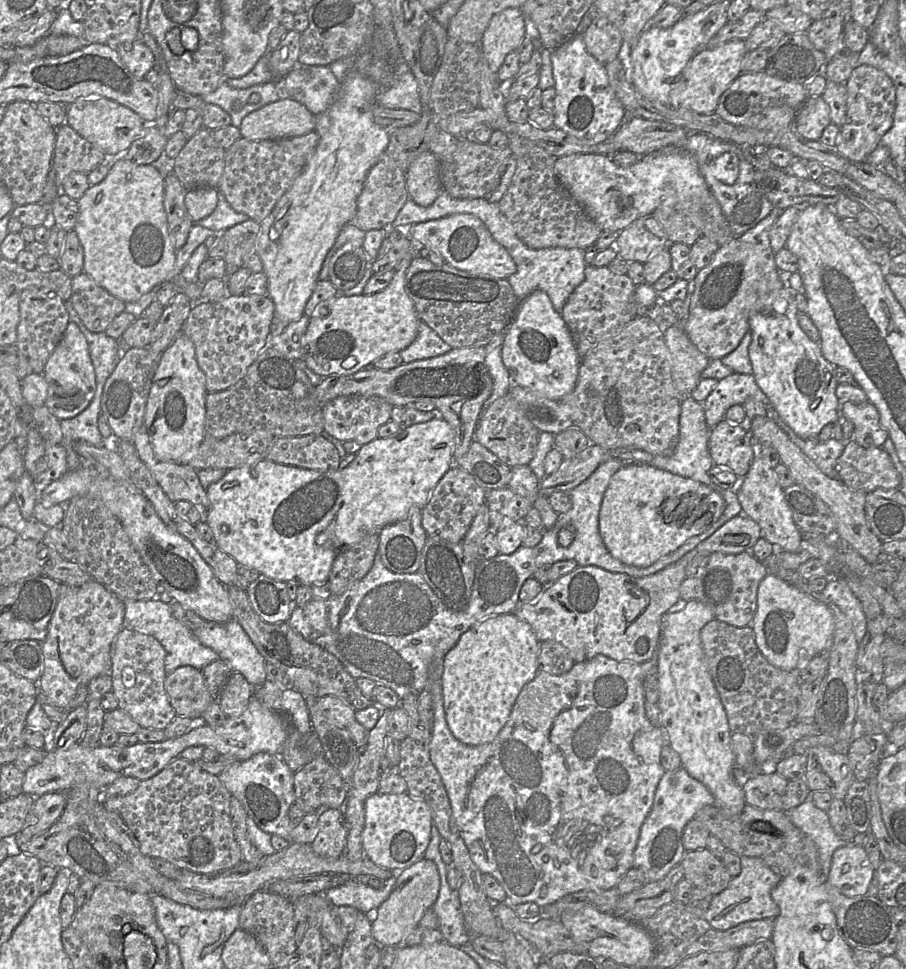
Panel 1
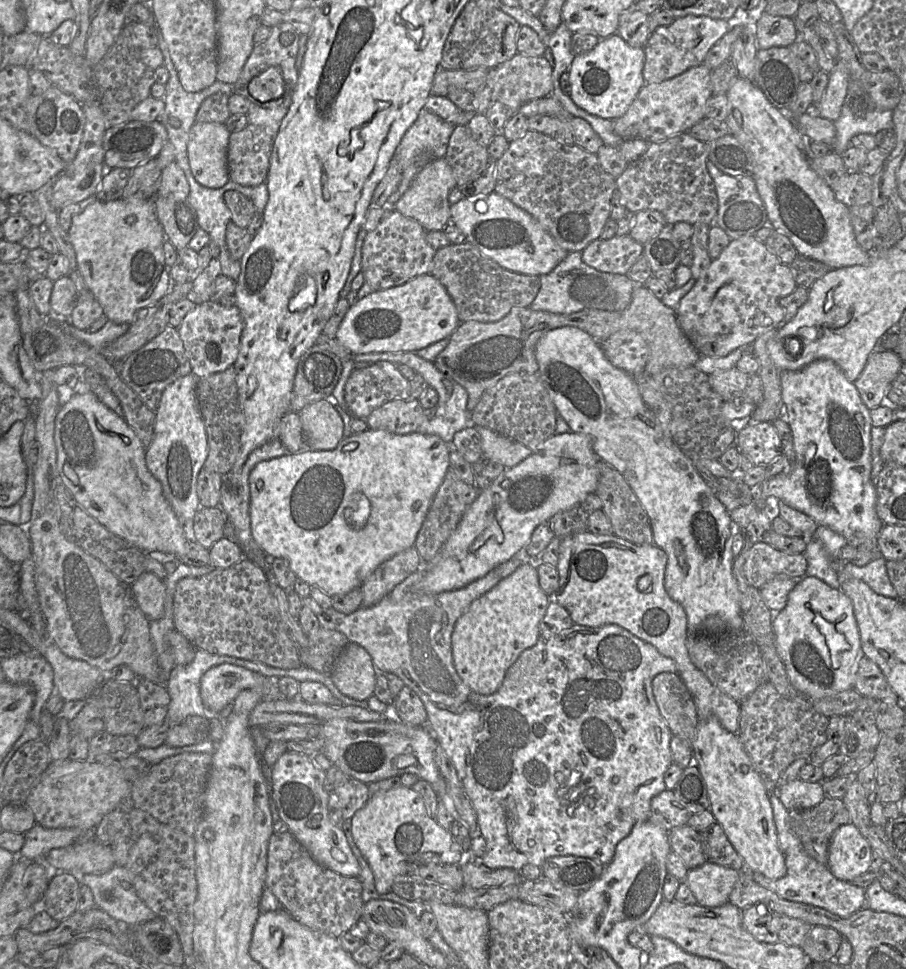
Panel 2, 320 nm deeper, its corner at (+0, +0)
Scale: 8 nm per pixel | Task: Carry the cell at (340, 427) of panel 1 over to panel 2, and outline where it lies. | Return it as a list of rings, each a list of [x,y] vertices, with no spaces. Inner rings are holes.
[[[377,361],[369,367],[354,369],[344,388],[344,399],[349,413],[358,419],[367,419],[369,414],[383,404],[409,398],[409,380],[389,361]]]

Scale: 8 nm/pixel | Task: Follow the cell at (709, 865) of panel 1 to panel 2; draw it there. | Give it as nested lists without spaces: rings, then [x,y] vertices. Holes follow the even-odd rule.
[[[689,824],[673,828],[669,832],[669,843],[690,870],[703,865],[707,860],[702,850],[700,832]]]

